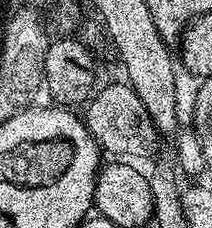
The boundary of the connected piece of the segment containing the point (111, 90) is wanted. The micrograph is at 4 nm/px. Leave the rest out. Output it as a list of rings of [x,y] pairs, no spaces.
[[[126,82],[108,84],[93,95],[86,105],[82,119],[90,134],[105,153],[113,152],[116,158],[136,158],[132,156],[148,156],[162,140],[161,133],[156,131],[150,114],[146,114],[146,106],[142,106],[142,98]]]

